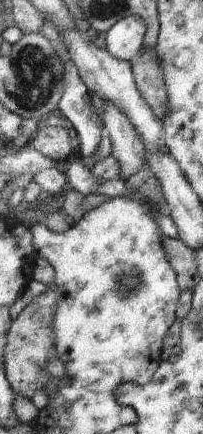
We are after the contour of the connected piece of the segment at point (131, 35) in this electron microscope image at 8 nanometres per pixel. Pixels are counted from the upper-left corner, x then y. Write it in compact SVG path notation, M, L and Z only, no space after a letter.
M127 16L122 20L119 20L105 35L105 46L106 50L112 53L112 56L119 58L123 61L128 61L132 63L142 49L142 44L144 44L144 34L146 34L146 24L144 24L144 19L141 16Z

